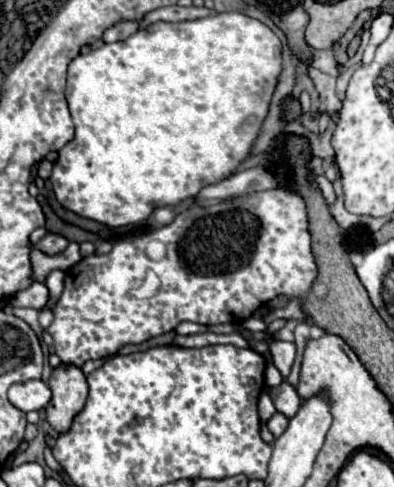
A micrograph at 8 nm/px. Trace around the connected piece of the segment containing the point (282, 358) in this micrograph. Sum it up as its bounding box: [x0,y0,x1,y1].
[271,342,295,378]

